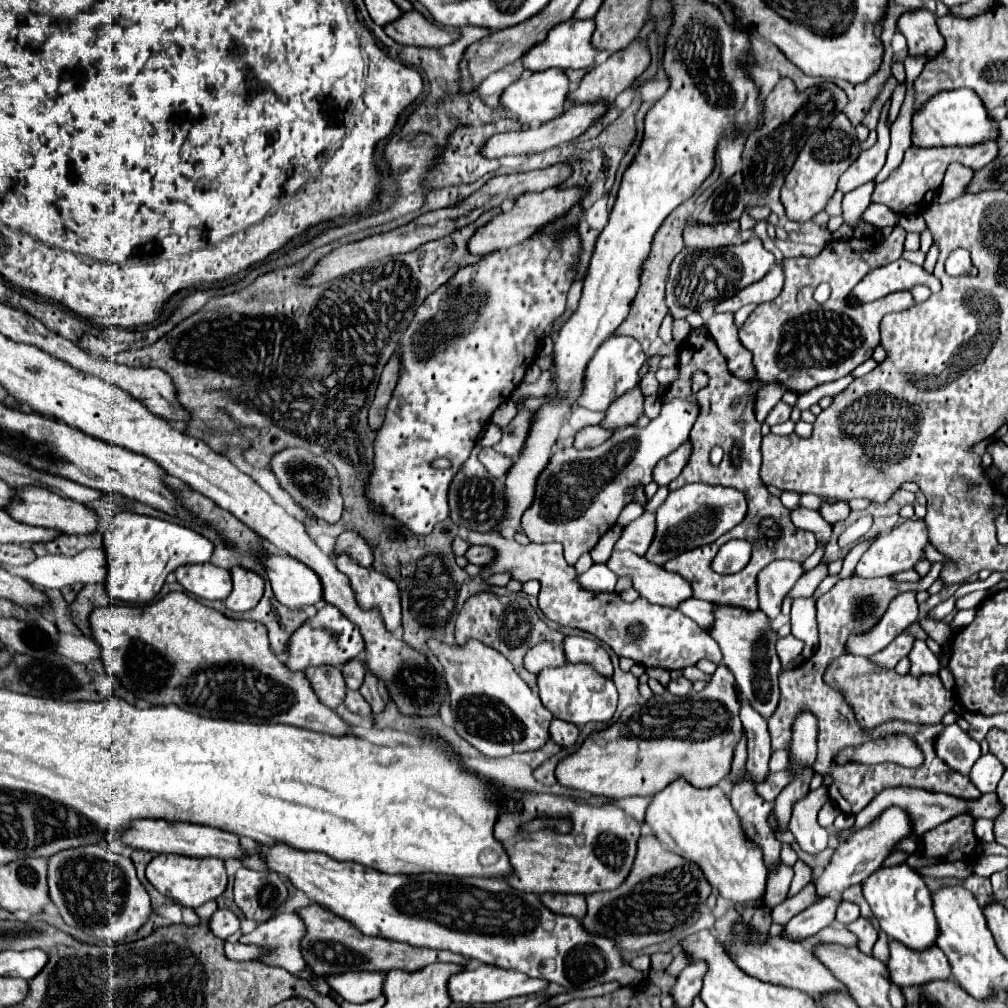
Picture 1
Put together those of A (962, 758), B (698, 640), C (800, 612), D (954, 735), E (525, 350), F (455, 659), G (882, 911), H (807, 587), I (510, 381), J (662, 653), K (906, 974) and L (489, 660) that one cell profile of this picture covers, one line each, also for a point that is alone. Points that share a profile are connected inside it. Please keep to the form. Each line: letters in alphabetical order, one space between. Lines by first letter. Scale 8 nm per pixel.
A D
B J
C
E I
F L
G
H
K

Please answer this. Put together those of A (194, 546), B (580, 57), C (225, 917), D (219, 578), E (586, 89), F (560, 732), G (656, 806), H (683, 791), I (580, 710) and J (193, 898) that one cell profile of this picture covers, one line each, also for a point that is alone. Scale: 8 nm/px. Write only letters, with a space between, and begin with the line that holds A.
A
B
C
D
E
F
G H
I
J

